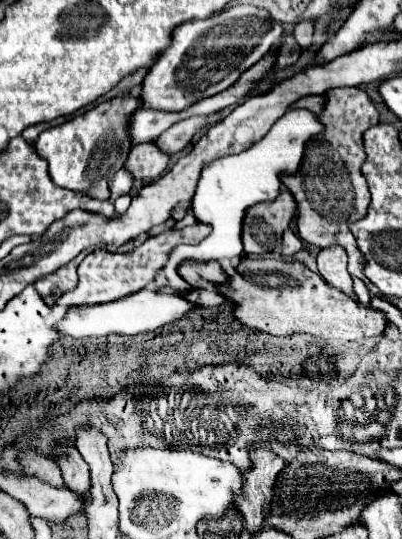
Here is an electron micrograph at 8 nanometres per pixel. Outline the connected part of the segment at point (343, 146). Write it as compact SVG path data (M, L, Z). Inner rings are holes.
M334 88L328 90L324 98L324 112L318 114L324 130L306 144L306 152L296 174L282 174L282 184L298 202L298 236L318 248L324 248L326 244L342 244L350 258L348 272L370 284L362 274L362 254L356 246L356 238L348 230L348 224L360 220L370 204L370 190L360 172L366 158L362 132L378 124L378 112L366 92L358 88Z

